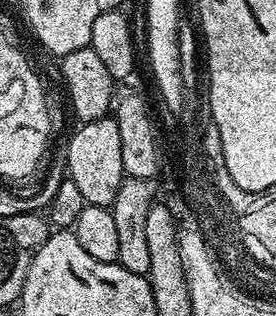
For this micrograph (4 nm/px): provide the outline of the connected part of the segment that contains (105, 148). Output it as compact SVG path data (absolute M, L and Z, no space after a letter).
M112 116L83 122L66 146L68 176L80 188L88 206L113 206L116 192L124 177L124 164L120 160L120 128Z

